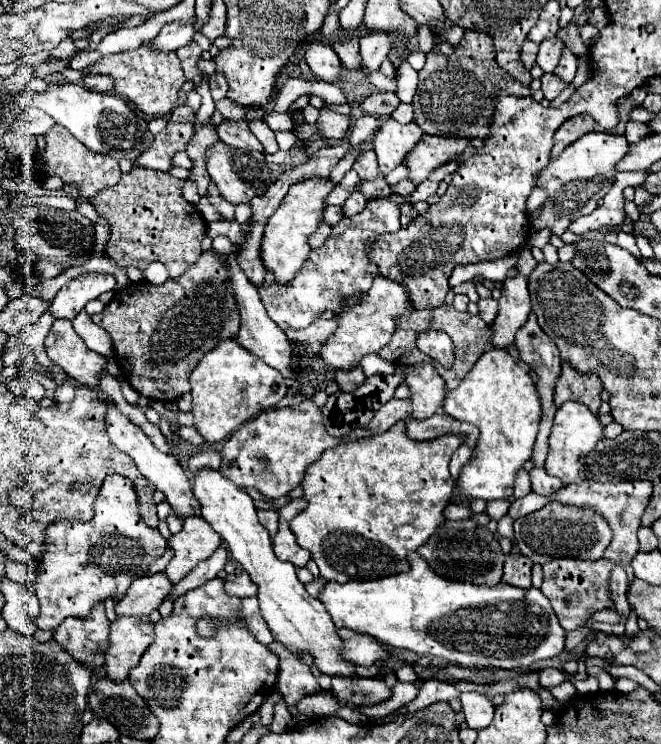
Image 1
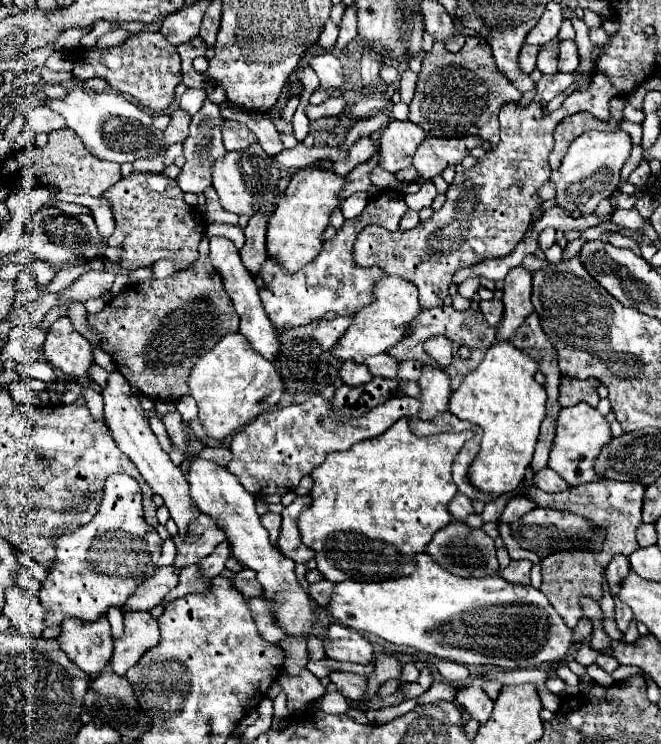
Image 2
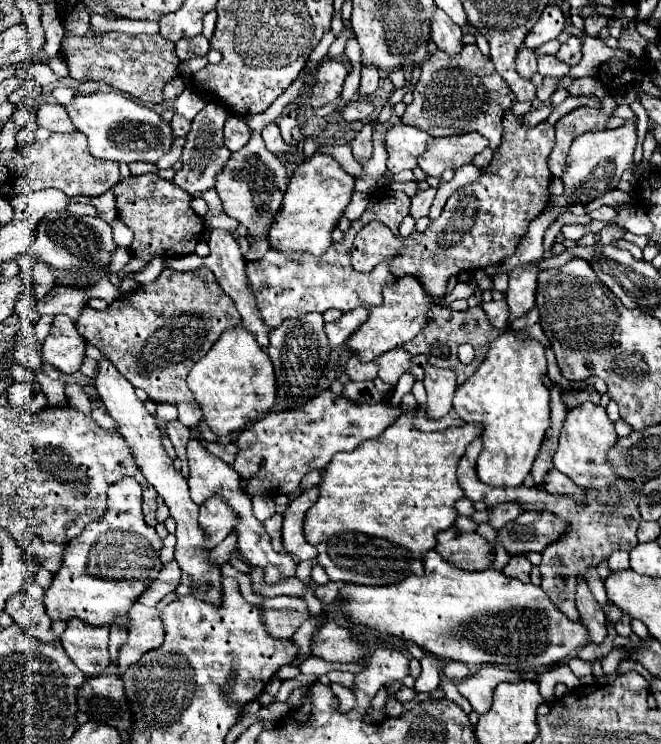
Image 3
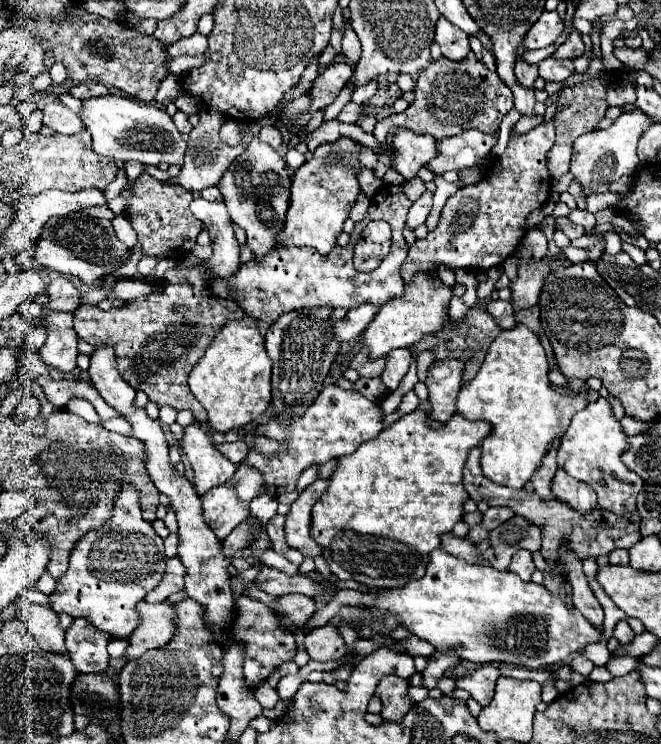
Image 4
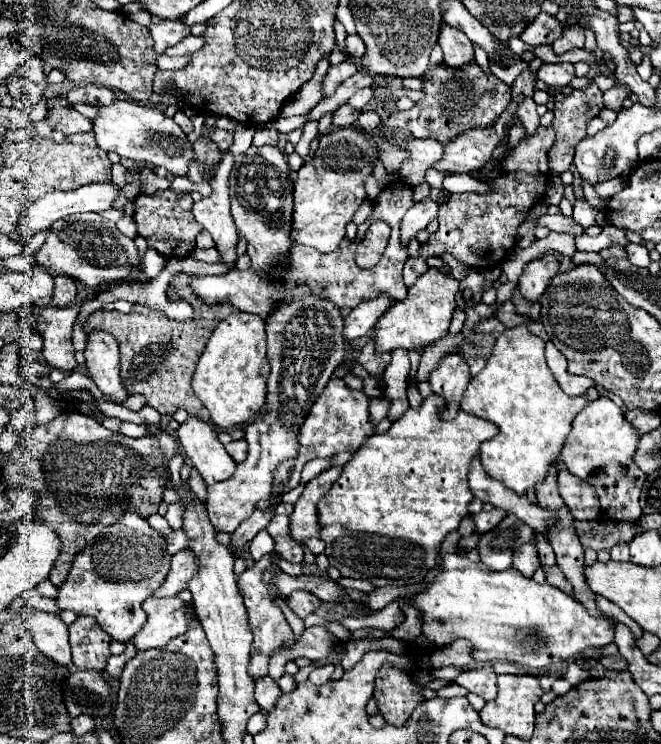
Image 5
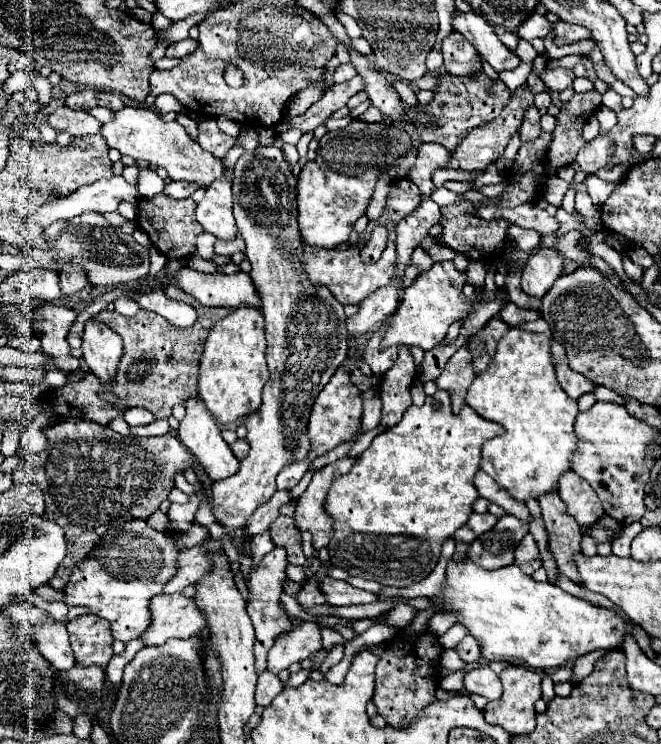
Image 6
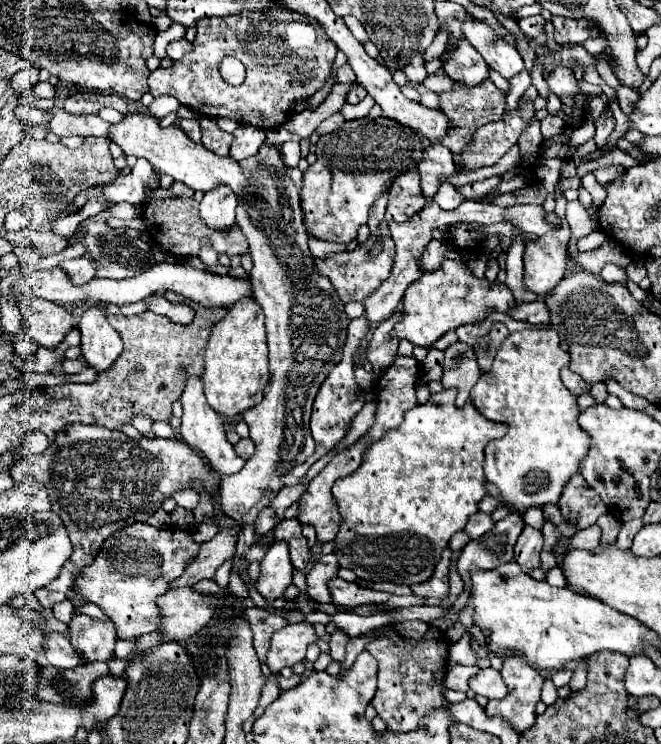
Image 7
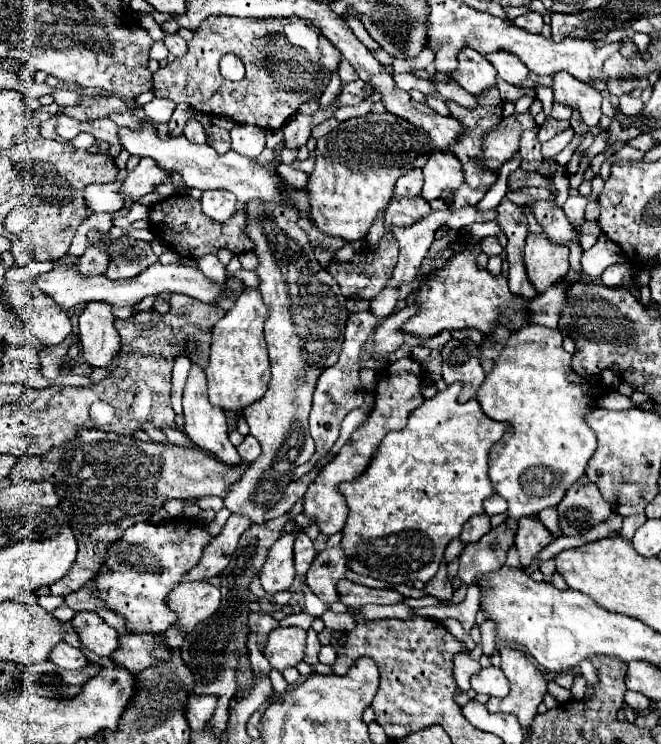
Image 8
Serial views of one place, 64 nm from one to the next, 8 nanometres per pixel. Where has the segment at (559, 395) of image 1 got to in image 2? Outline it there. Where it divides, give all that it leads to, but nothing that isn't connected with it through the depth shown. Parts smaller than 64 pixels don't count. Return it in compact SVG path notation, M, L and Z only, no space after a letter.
M562 376L558 402L560 402L560 406L574 406L578 402L586 402L592 408L596 408L598 402L600 402L600 396L598 396L596 388L598 388L596 378L576 380L576 378L570 378L570 376Z

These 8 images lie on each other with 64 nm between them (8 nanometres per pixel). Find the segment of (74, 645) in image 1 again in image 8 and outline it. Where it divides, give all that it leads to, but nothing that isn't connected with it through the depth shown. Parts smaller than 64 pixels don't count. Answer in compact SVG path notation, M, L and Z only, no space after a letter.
M78 612L72 618L72 628L78 634L84 648L92 650L98 656L110 656L118 644L118 632L108 626L94 612Z

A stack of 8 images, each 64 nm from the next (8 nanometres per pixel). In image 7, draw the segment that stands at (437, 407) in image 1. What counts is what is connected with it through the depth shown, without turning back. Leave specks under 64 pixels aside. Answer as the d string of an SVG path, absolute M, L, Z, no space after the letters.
M456 342L446 350L446 358L444 358L444 376L440 380L440 384L444 388L456 388L456 406L460 408L462 404L468 402L472 384L478 382L480 378L480 368L476 364L476 356L472 346L464 344L464 342Z

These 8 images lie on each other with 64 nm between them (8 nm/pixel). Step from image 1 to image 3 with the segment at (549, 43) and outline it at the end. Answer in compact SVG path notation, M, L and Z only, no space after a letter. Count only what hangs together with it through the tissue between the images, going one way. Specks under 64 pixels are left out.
M540 56L538 58L538 72L542 76L554 76L554 78L562 78L566 76L570 70L568 64L560 62L556 56Z

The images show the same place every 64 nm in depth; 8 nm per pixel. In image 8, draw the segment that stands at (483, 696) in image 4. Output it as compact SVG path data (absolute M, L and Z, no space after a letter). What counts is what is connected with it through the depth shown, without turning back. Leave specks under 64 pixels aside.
M488 666L482 668L472 676L472 690L478 694L488 694L488 696L498 696L504 698L510 692L510 684L500 668Z

